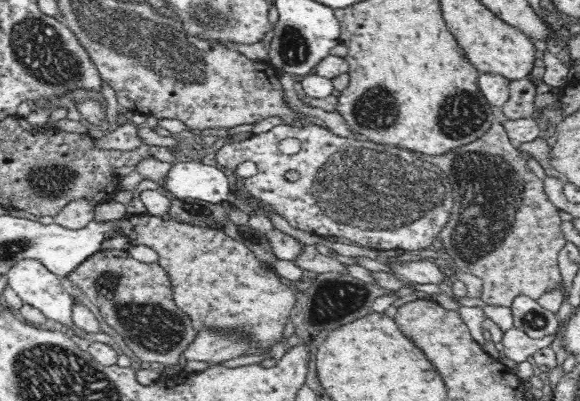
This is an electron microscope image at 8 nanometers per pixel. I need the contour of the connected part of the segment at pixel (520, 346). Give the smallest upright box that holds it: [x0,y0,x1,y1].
[497,327,554,367]

